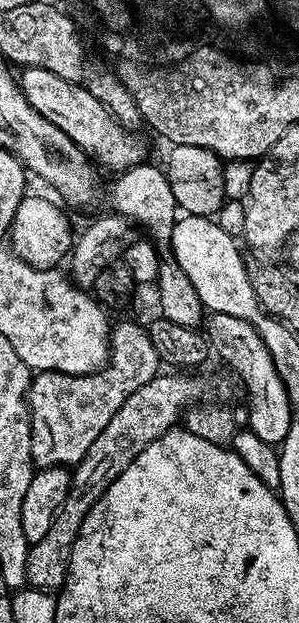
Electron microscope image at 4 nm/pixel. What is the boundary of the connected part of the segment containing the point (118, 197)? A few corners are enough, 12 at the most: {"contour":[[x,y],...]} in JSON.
{"contour":[[145,161],[118,176],[114,214],[149,229],[160,259],[160,316],[185,328],[205,308],[171,245],[179,206]]}

